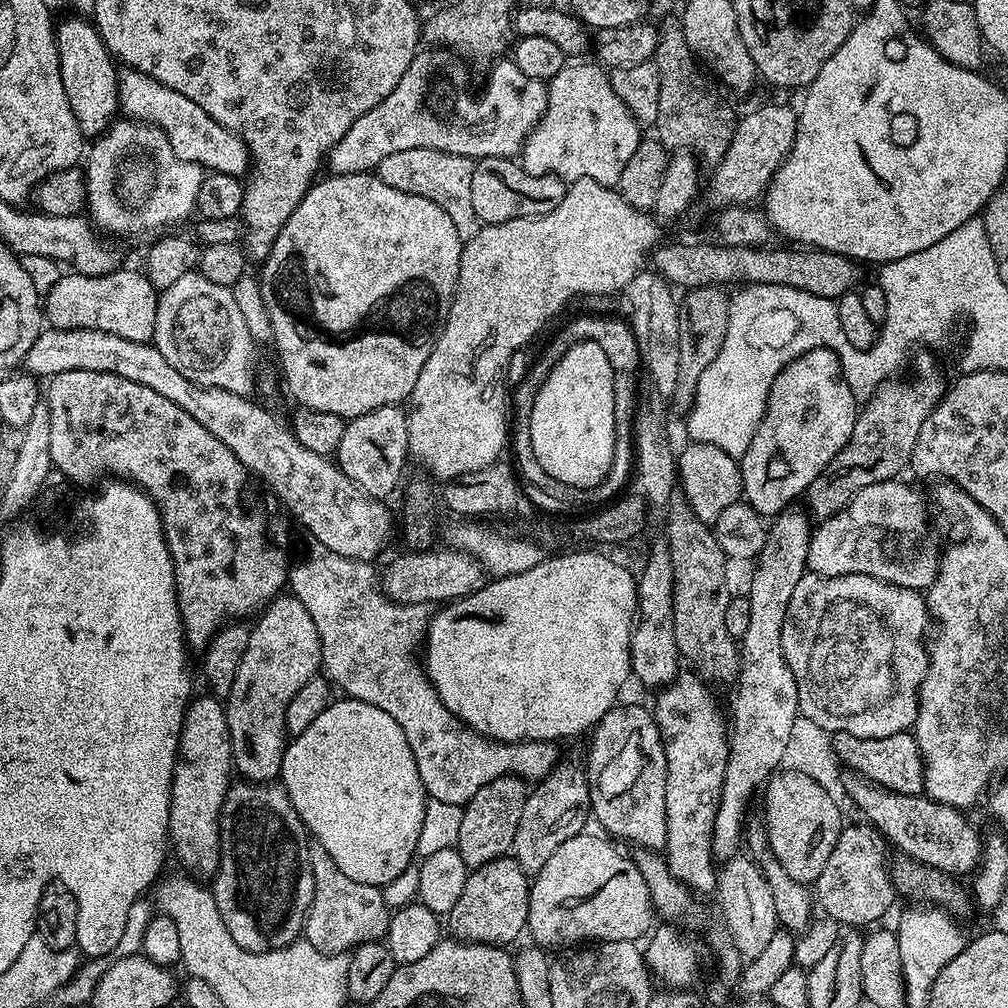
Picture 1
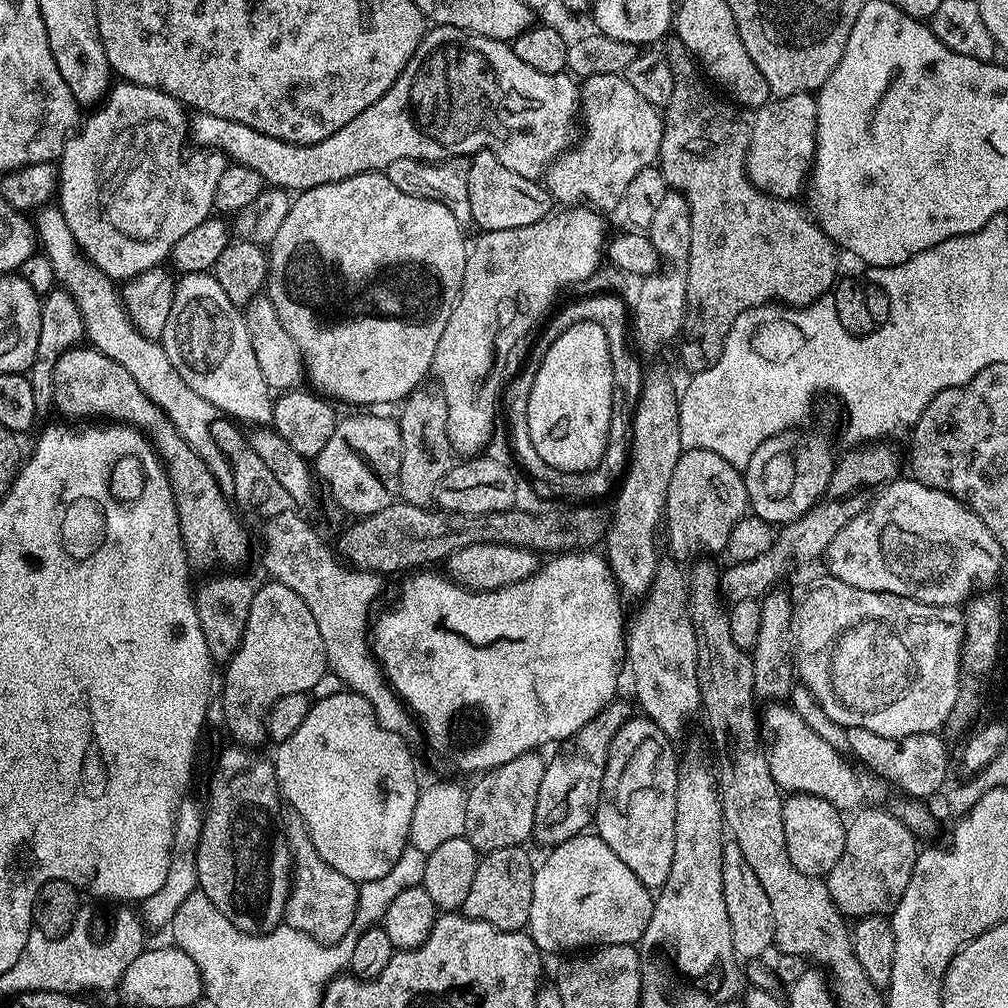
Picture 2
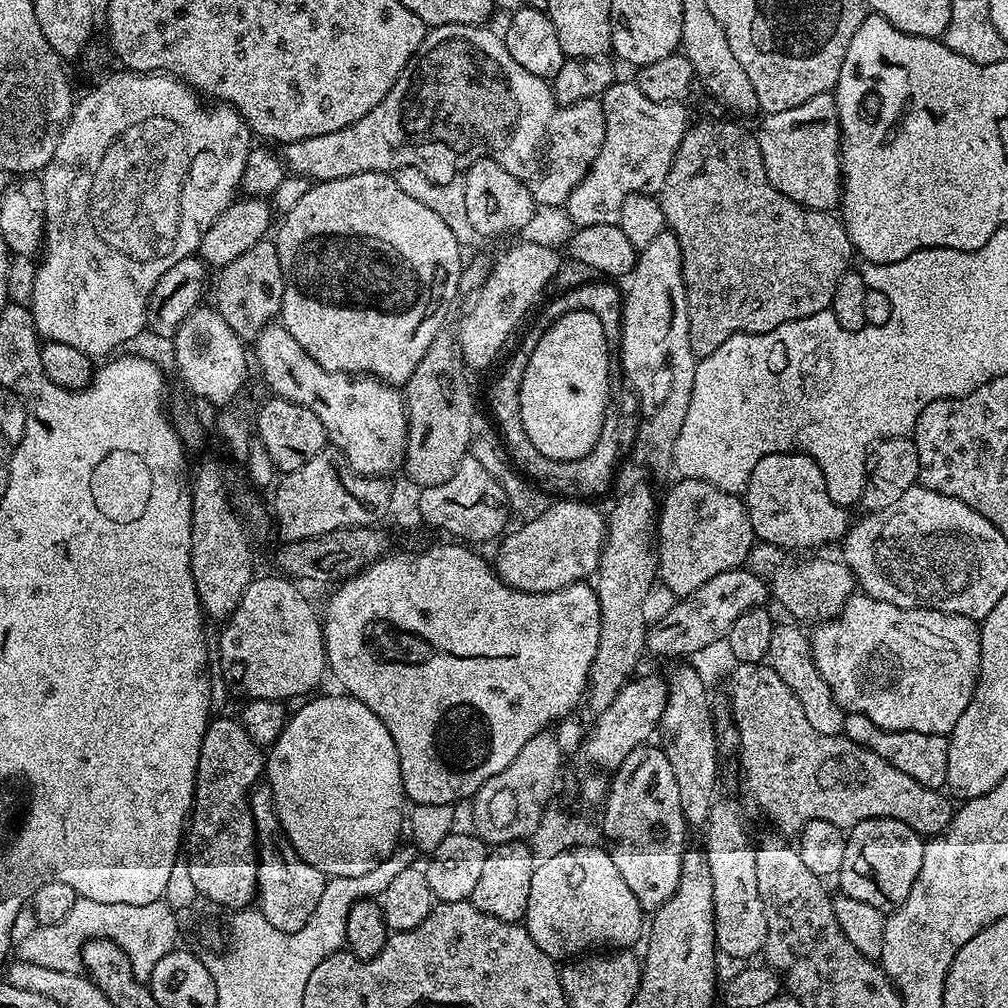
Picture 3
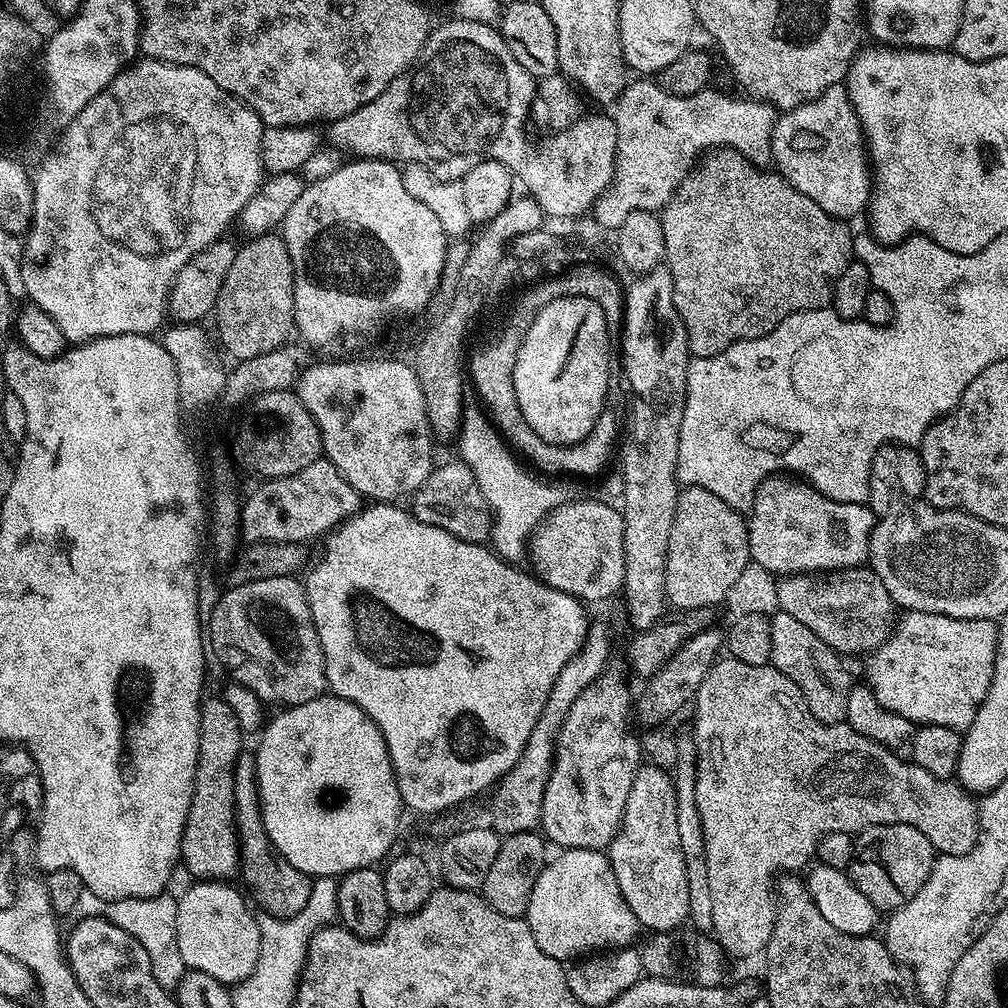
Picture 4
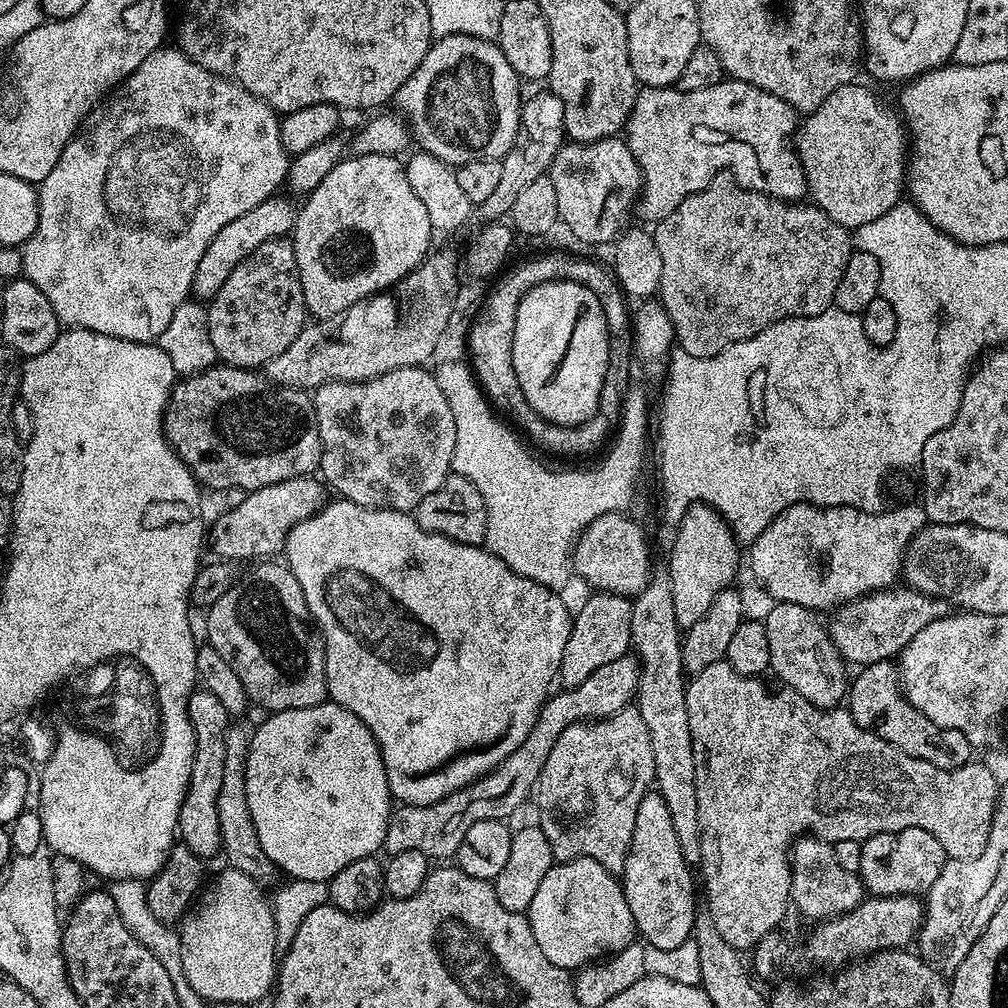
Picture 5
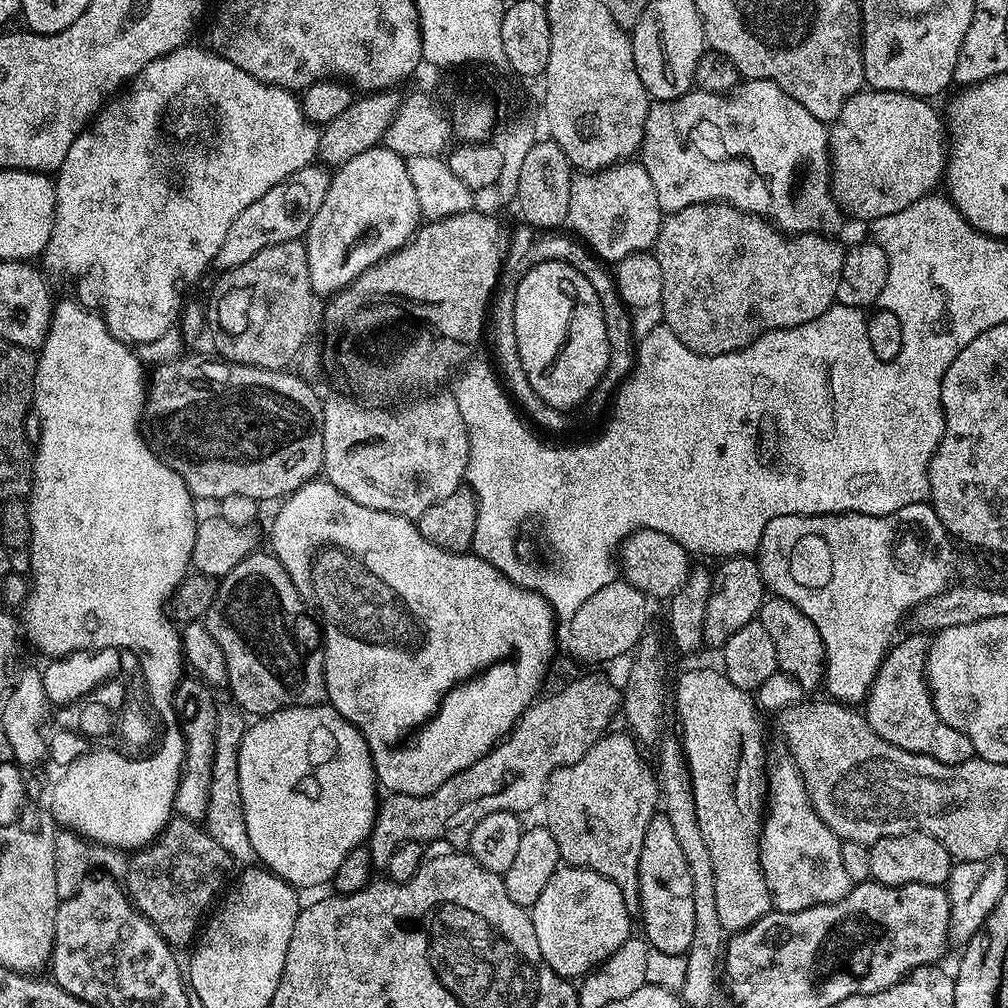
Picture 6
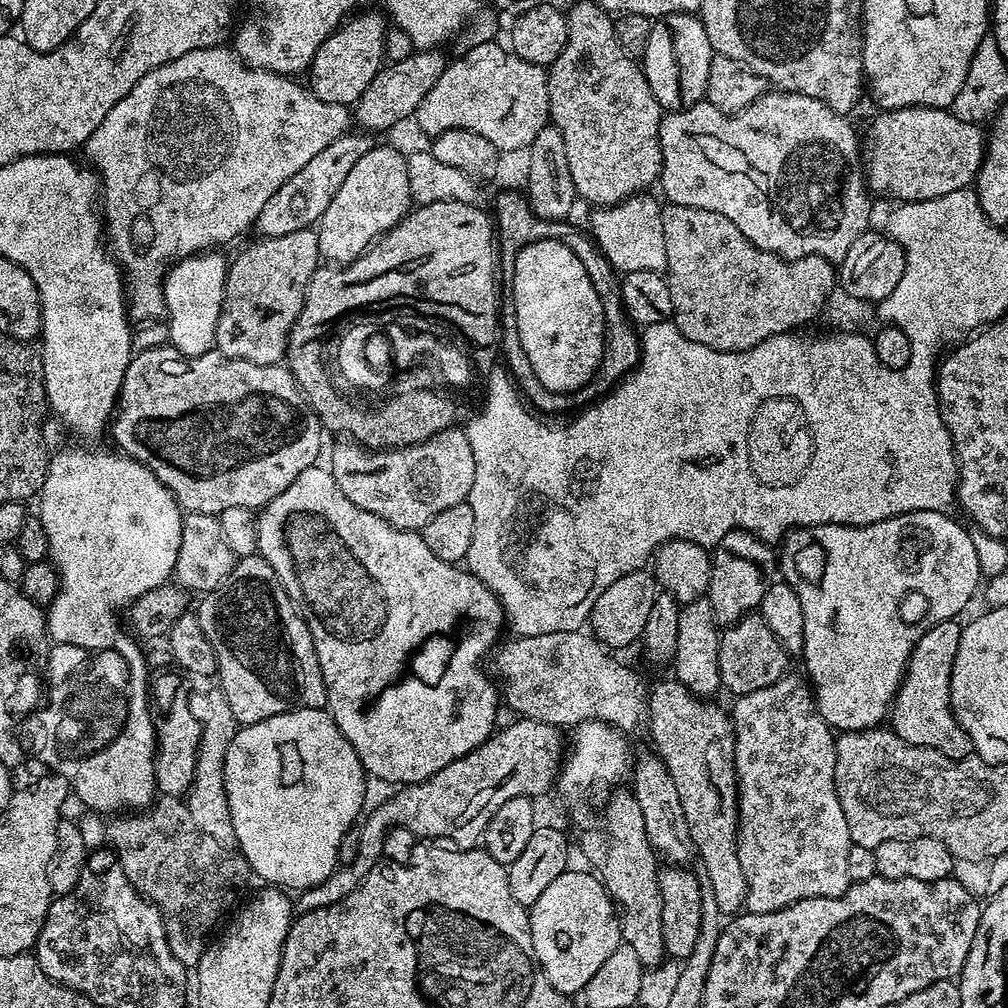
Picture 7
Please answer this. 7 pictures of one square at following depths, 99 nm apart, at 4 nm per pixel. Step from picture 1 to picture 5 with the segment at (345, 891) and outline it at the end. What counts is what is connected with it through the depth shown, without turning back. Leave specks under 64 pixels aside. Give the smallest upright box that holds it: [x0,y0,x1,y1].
[218,727,278,886]

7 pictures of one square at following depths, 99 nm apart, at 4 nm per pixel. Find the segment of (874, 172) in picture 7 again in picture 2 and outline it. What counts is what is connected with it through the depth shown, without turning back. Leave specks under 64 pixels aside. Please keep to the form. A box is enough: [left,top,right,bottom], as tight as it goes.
[746,92,816,200]

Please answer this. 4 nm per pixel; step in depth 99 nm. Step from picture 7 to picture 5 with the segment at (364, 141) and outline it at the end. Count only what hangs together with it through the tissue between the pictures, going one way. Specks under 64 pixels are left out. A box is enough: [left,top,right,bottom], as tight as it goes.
[192,194,297,301]

